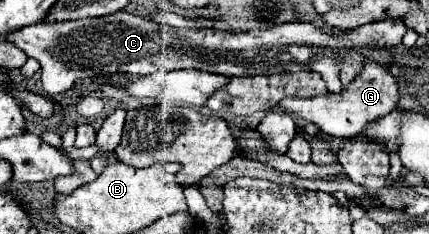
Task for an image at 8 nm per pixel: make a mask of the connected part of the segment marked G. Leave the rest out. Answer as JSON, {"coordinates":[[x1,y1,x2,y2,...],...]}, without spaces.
{"coordinates":[[365,62,361,68,361,74,343,88,343,94,327,94,327,96,315,96,315,98,285,98,281,100,275,110,293,114,297,120,307,120,317,124,321,134,331,138,349,138,361,132,373,118,383,118,391,110,397,108,399,102,399,88,397,80,385,66,379,66,375,62]]}

